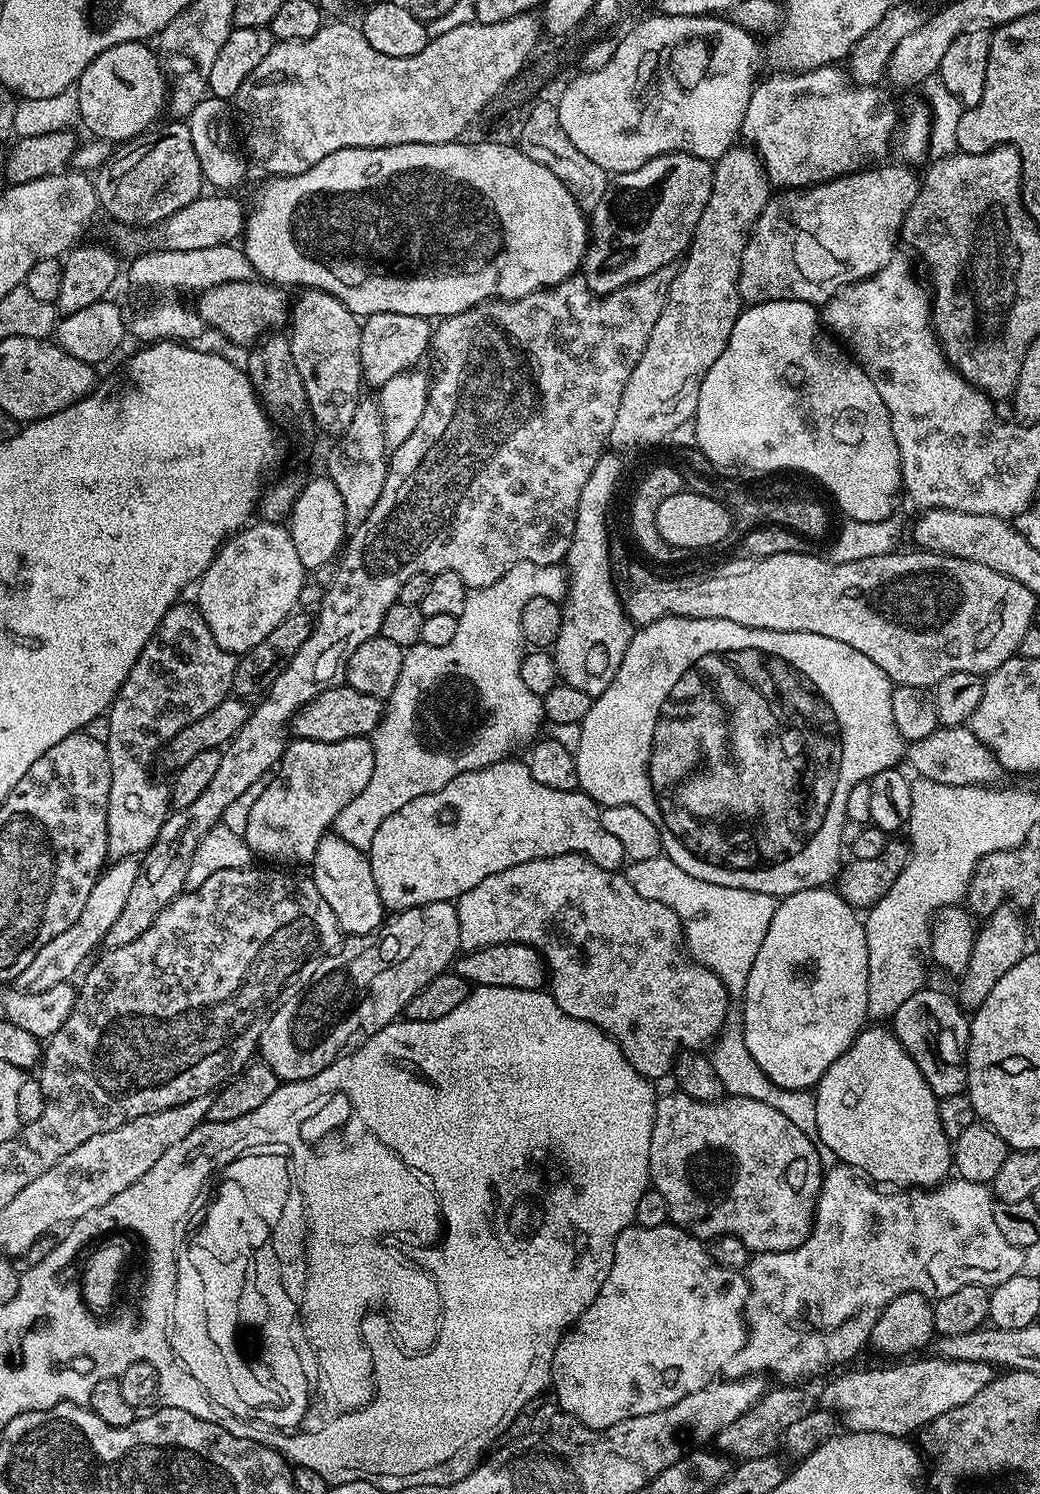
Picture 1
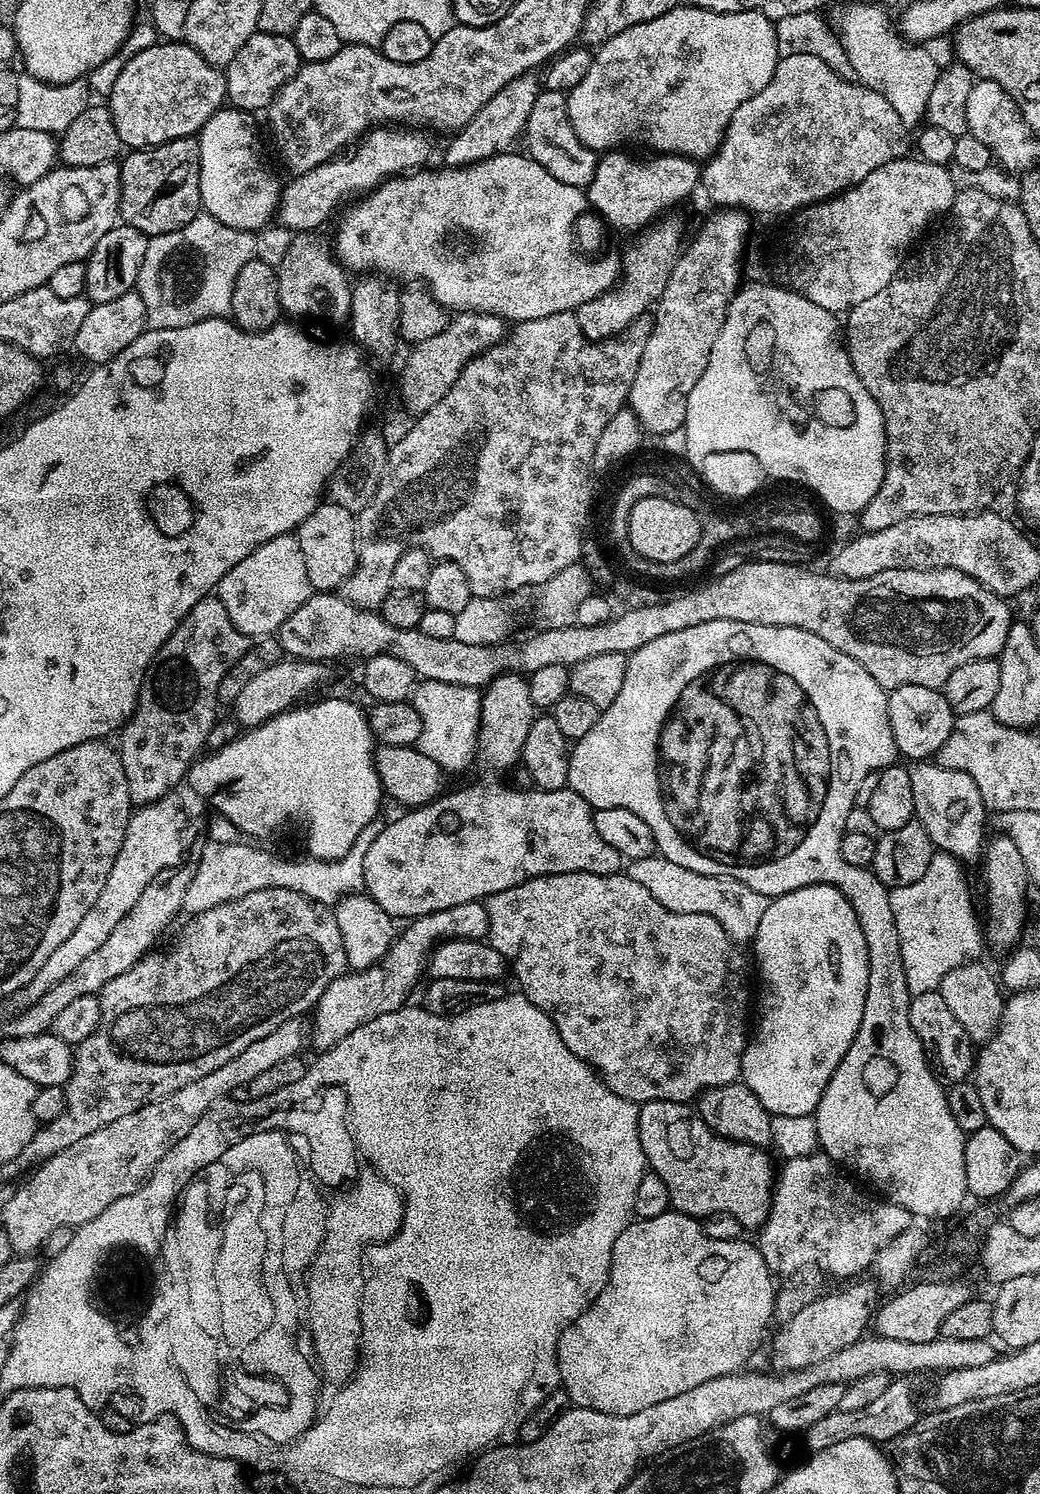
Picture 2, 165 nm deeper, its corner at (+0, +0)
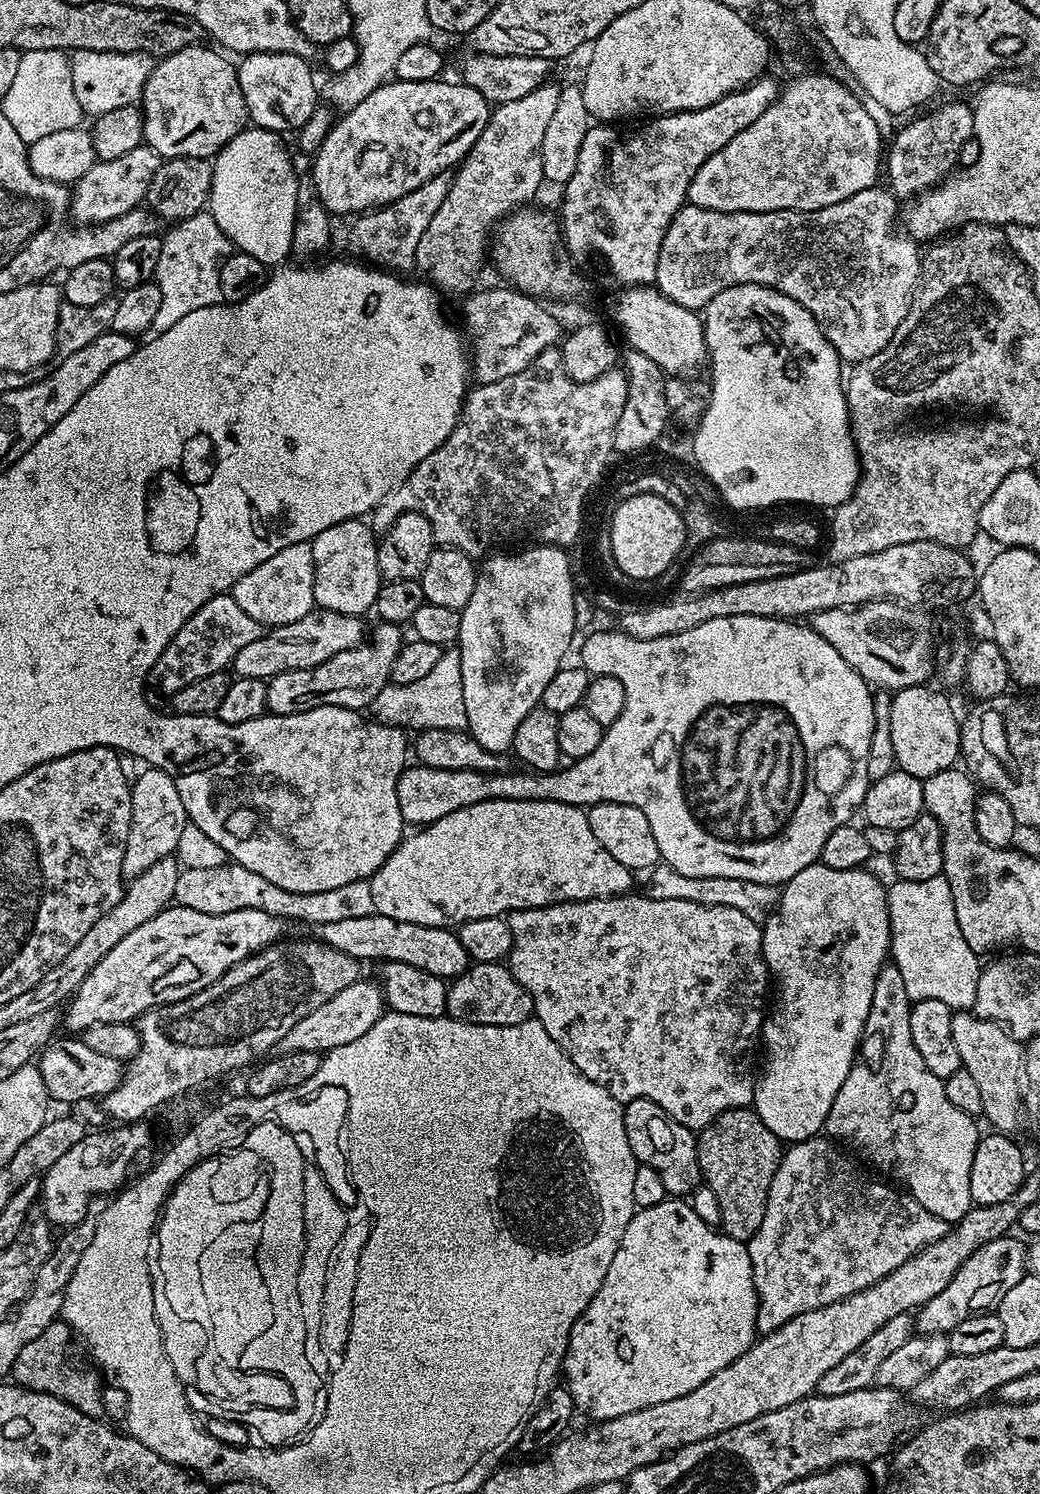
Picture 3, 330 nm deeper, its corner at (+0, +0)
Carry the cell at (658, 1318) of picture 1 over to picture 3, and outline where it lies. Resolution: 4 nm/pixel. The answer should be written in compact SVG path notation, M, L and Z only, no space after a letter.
M666 1198L658 1202L658 1206L639 1209L630 1218L626 1226L626 1234L622 1234L622 1242L618 1246L618 1251L614 1253L614 1262L610 1262L610 1270L606 1270L606 1278L602 1278L602 1286L598 1286L598 1294L594 1294L590 1306L586 1306L586 1310L574 1322L568 1335L568 1349L564 1355L562 1376L563 1379L568 1379L566 1387L574 1398L577 1413L585 1412L592 1422L622 1418L622 1414L634 1414L638 1410L658 1406L658 1402L670 1402L670 1398L682 1398L682 1394L690 1394L690 1390L698 1390L698 1386L702 1386L706 1378L714 1378L718 1370L726 1370L730 1362L734 1362L752 1347L758 1336L757 1303L752 1263L745 1241L725 1236L723 1231L702 1222L692 1209L691 1203L684 1198Z

